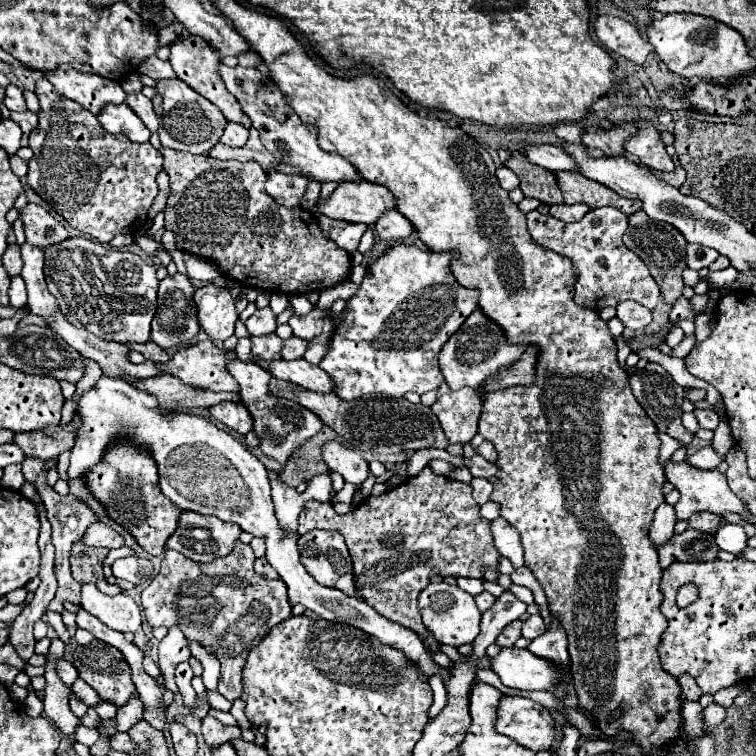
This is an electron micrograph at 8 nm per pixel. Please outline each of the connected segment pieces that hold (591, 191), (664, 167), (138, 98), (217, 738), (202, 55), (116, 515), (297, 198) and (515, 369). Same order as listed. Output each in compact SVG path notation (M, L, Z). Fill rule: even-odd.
M556 172L556 176L558 176L558 184L560 184L566 204L586 204L590 208L614 206L628 216L642 208L640 200L622 198L616 192L612 192L610 188L606 188L604 184L588 180L580 176L578 172Z
M638 122L638 134L630 137L624 148L628 153L639 157L642 163L655 170L662 172L674 170L674 162L668 156L658 130L650 122Z
M138 92L138 94L128 94L128 96L126 96L126 104L140 116L140 120L146 124L146 128L148 128L150 132L156 132L156 130L158 130L160 118L156 116L150 98L146 98L142 92Z
M204 718L202 720L202 734L206 738L206 744L224 744L232 738L238 738L242 734L242 730L238 726L226 726L216 718Z
M186 36L182 40L174 40L170 44L170 64L176 72L176 76L180 80L184 80L190 88L194 88L198 94L202 94L204 98L208 98L212 104L216 104L222 114L226 116L226 120L232 120L232 122L240 122L244 124L246 128L250 128L250 120L248 116L244 116L244 112L240 110L240 104L236 104L236 98L226 90L224 86L224 80L218 72L218 66L220 66L222 58L220 58L220 52L216 48L212 48L206 40L202 40L200 36Z
M120 444L120 448L112 448L112 452L108 452L102 464L92 468L92 472L86 472L84 476L86 486L106 506L110 518L126 526L146 552L156 556L166 550L166 540L176 530L176 520L182 510L162 496L158 488L156 464L152 456L148 456L148 452L140 452L140 448L128 448L128 444Z
M274 170L268 172L266 192L270 196L274 196L274 200L282 206L288 206L288 208L300 206L302 196L306 194L306 188L308 188L308 180L304 176L280 174L280 172L274 172Z
M528 346L524 356L508 370L500 372L496 384L488 384L488 388L508 388L508 386L530 386L536 380L536 364L538 364L538 346Z

